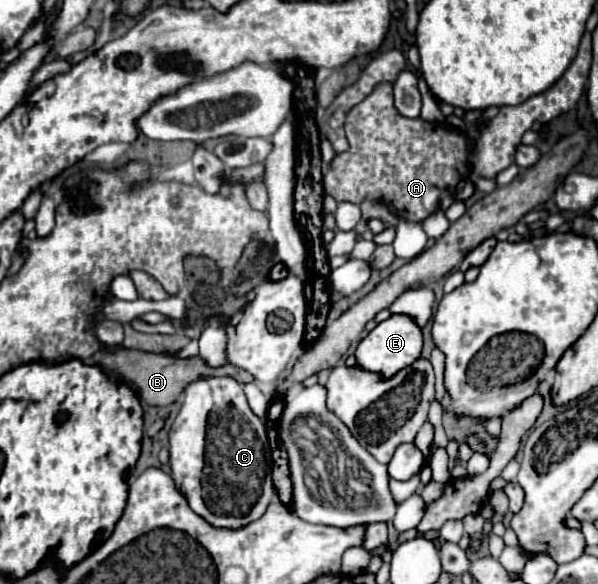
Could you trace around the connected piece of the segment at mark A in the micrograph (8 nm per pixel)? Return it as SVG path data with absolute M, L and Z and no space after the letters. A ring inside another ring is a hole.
M383 82L347 116L347 138L351 148L337 154L325 170L325 192L335 200L359 204L363 198L381 200L409 222L423 222L439 208L441 192L467 178L471 148L465 136L439 122L403 118L393 106L393 86Z

